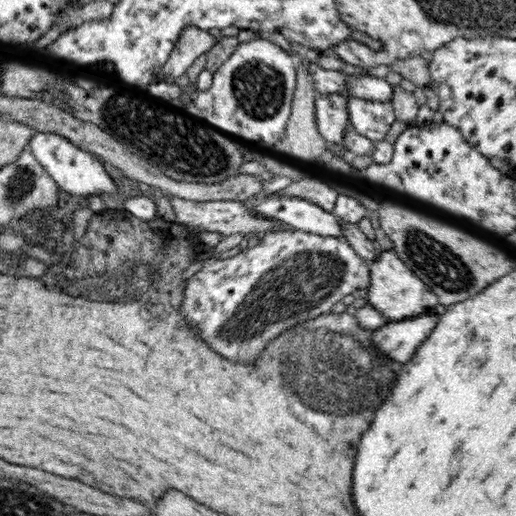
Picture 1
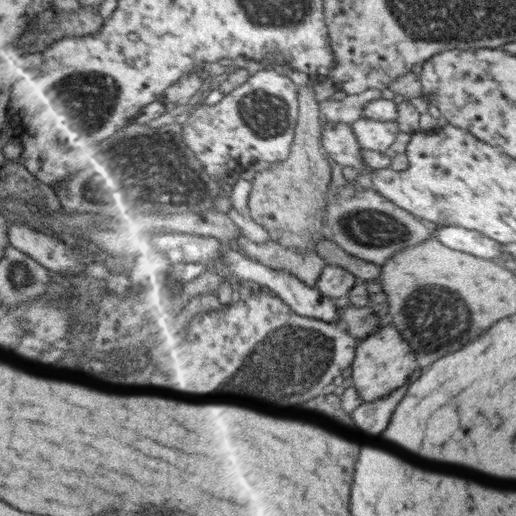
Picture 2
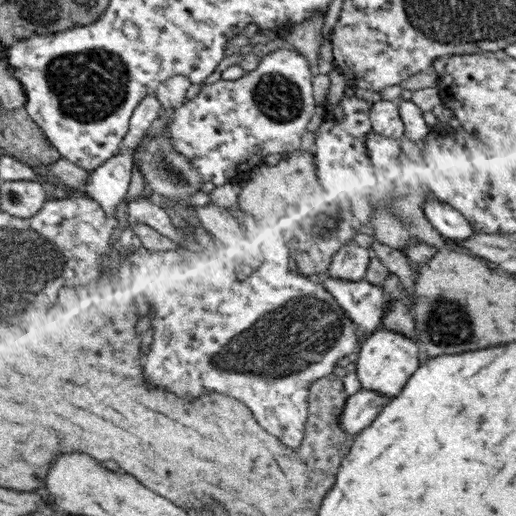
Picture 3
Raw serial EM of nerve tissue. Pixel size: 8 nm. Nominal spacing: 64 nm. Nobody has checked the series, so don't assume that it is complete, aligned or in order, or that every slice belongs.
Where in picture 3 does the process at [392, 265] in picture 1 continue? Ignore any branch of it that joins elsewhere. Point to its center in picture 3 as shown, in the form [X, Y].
[387, 361]

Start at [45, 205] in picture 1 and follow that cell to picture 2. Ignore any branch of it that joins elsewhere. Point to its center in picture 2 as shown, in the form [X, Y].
[18, 281]

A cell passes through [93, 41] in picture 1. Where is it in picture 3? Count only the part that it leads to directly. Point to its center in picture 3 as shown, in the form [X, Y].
[172, 16]

